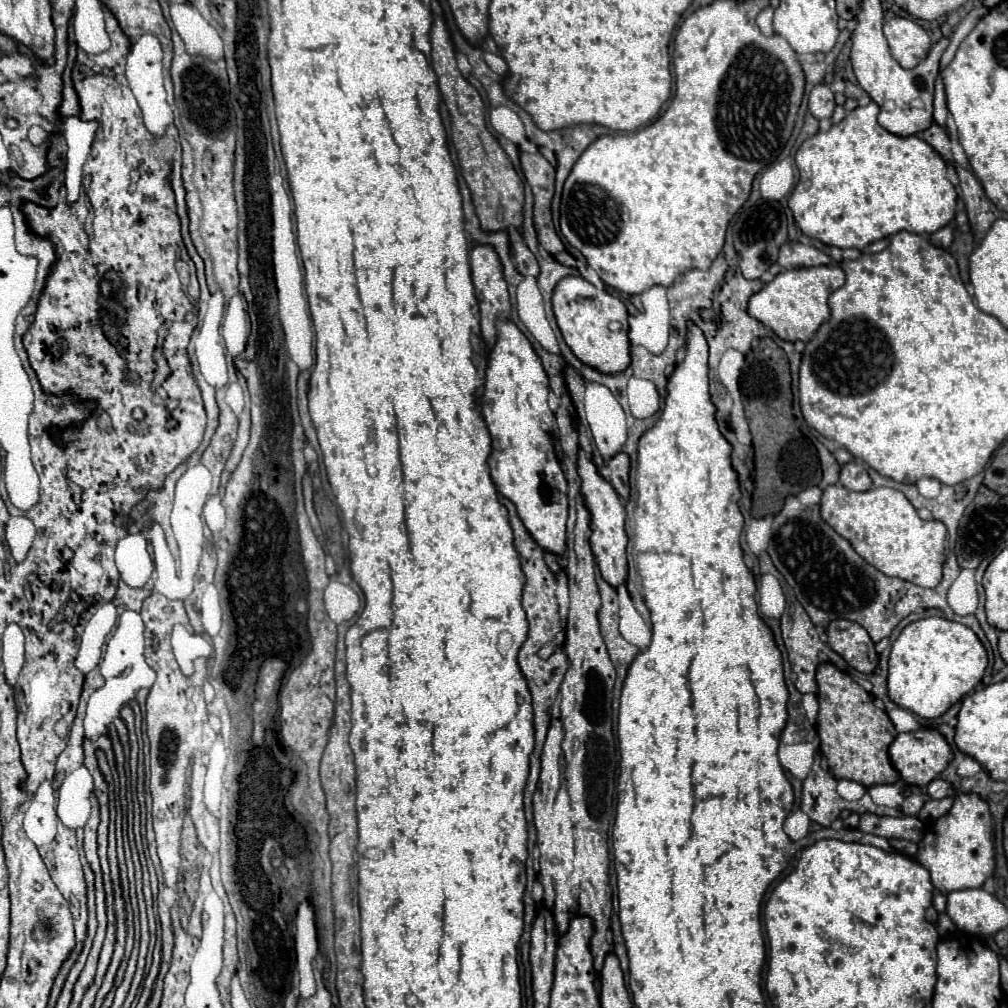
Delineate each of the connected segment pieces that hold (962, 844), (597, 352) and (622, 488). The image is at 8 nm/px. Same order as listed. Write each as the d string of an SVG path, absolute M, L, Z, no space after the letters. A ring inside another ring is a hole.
M973 792L957 794L953 798L951 810L941 816L931 830L925 832L917 846L919 850L915 860L929 870L933 886L943 896L953 890L983 886L983 882L995 874L995 838L989 804Z
M569 276L563 278L553 292L553 312L565 344L583 364L603 374L621 374L627 370L631 364L631 342L627 336L629 312L619 298L597 290L581 276Z
M621 452L615 458L611 458L609 470L611 470L611 478L609 478L611 486L627 502L629 500L629 456Z

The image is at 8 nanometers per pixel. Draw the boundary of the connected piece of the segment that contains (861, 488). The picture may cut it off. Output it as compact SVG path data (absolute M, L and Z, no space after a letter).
M849 462L845 466L841 466L841 476L839 482L849 488L849 490L857 490L857 492L865 492L871 488L871 478L865 470L863 464L859 462Z

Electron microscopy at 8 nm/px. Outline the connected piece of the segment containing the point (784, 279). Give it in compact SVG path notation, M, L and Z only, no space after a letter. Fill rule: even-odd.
M835 264L783 270L769 284L765 284L761 292L751 296L747 312L761 324L769 326L781 340L809 342L819 330L819 326L831 318L831 310L827 306L829 294L843 284L845 272Z

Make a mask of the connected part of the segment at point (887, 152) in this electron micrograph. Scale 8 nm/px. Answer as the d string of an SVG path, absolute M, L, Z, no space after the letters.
M875 102L855 108L827 132L817 132L807 138L795 154L799 184L789 198L789 208L799 230L825 246L865 248L867 244L893 236L901 230L927 236L955 218L957 192L947 180L947 166L943 158L919 136L901 138L889 134L877 124L877 114L879 106Z

